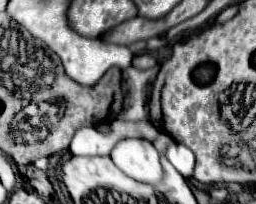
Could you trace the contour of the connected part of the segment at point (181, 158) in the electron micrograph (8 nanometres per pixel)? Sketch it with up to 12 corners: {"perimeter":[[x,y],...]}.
{"perimeter":[[171,142],[165,158],[191,178],[195,154],[185,144]]}

